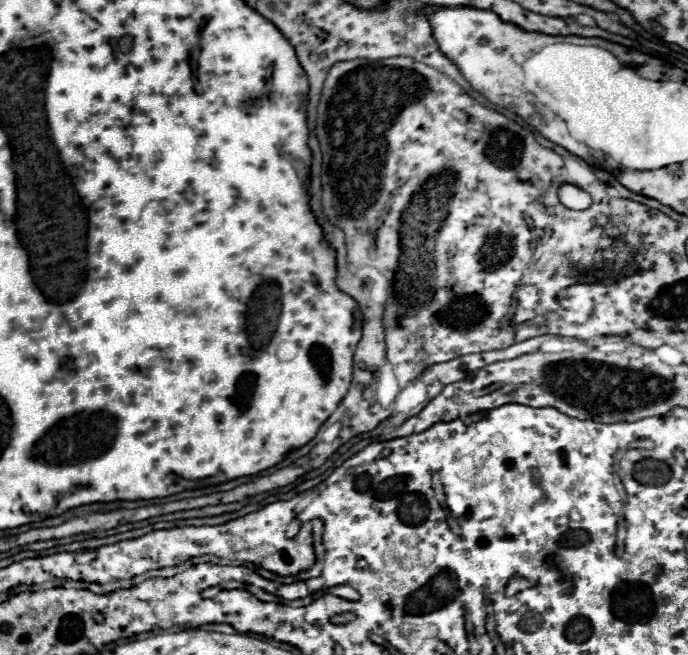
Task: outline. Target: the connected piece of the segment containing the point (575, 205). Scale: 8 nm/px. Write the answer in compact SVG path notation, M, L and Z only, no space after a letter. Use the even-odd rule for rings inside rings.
M562 184L558 190L558 198L566 208L572 208L572 210L586 210L592 204L590 194L574 184Z

